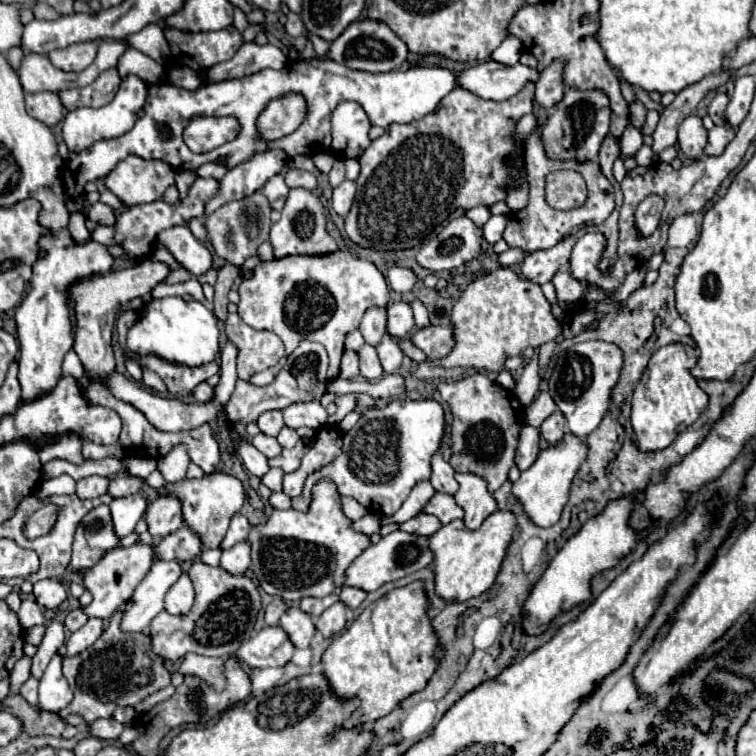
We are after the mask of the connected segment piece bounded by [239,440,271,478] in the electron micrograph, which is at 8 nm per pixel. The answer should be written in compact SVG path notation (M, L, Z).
M247 440L241 444L239 454L241 454L243 464L245 464L245 468L247 468L247 472L249 472L251 476L263 478L263 476L269 472L269 468L271 468L271 466L269 466L269 460L267 460L255 446L251 446Z

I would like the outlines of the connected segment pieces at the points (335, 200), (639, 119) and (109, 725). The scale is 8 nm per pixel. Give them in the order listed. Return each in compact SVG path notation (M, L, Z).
M345 180L337 188L333 188L333 198L331 198L333 210L337 214L341 214L341 216L347 216L347 212L351 210L353 198L355 198L355 182L353 180Z
M637 100L633 104L629 104L629 110L631 110L631 124L641 128L643 122L645 122L645 114L647 114L647 108Z
M113 718L95 720L93 724L89 724L89 734L95 738L103 738L103 740L117 740L121 736L123 728L125 726Z

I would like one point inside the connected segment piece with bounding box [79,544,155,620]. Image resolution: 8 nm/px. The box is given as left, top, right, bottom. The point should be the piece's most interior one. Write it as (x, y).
(112, 580)

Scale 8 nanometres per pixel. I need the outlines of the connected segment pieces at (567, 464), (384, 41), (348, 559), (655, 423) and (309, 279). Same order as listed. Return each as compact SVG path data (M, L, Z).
M565 434L565 438L557 444L557 446L549 446L547 450L543 450L535 464L521 472L521 478L513 484L511 488L511 494L515 498L515 502L521 506L523 514L539 528L549 528L553 526L559 516L561 516L561 510L567 502L567 496L569 496L569 488L571 488L571 482L573 482L573 476L577 472L577 468L581 466L583 458L587 454L587 448L583 446L583 442L573 436L573 434Z
M361 18L349 24L349 28L329 46L329 58L335 62L341 62L353 70L365 70L365 72L389 72L389 70L403 70L409 66L407 62L407 46L405 42L383 22Z
M319 480L311 492L307 512L273 510L265 524L251 526L247 542L251 544L251 574L257 586L285 602L299 602L305 596L327 596L345 580L349 564L369 546L369 538L351 530L351 520L341 512L337 486L331 480Z
M667 344L659 348L645 368L641 382L633 392L631 402L631 424L635 432L635 442L641 452L653 452L667 448L679 430L691 426L701 412L707 408L707 394L697 386L697 380L691 376L691 368L697 364L695 352L685 344Z
M337 250L325 256L285 256L271 262L261 262L243 278L239 286L239 316L255 330L271 330L285 344L285 356L277 366L255 374L249 382L267 386L275 380L285 366L287 356L301 340L313 340L329 352L329 382L339 376L339 362L343 354L345 336L359 328L363 314L373 308L387 308L389 288L383 274L373 262L353 256L351 252Z

